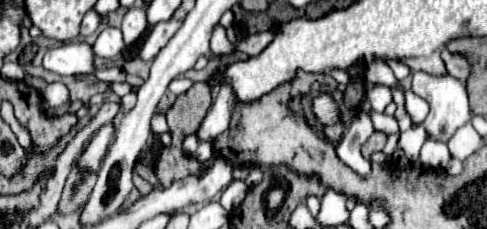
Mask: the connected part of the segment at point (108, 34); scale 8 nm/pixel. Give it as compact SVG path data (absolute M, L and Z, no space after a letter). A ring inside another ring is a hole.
M106 27L96 43L92 45L94 47L94 55L96 57L102 57L102 59L114 59L118 57L122 51L124 51L124 39L120 37L121 30L116 27Z

